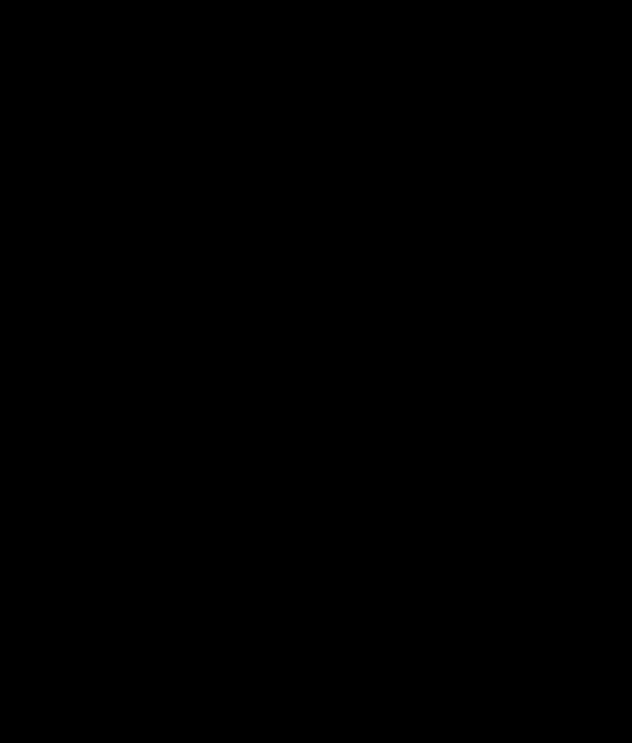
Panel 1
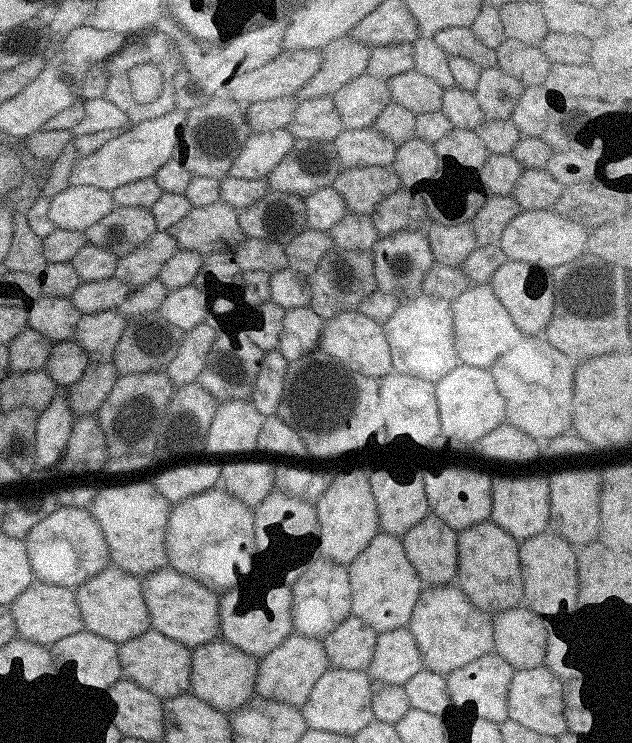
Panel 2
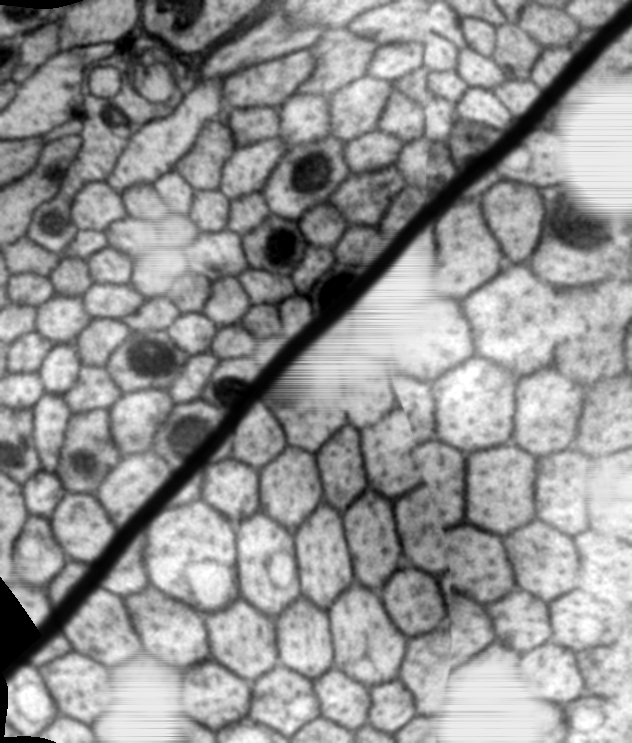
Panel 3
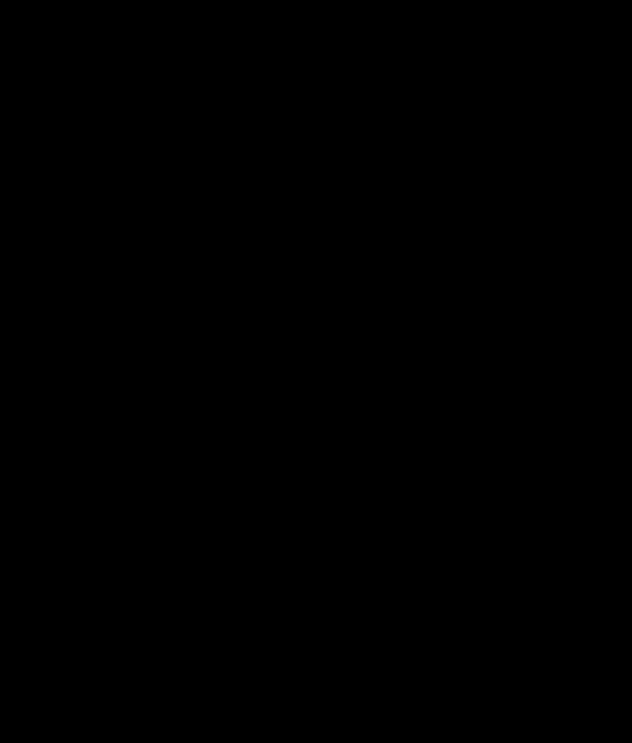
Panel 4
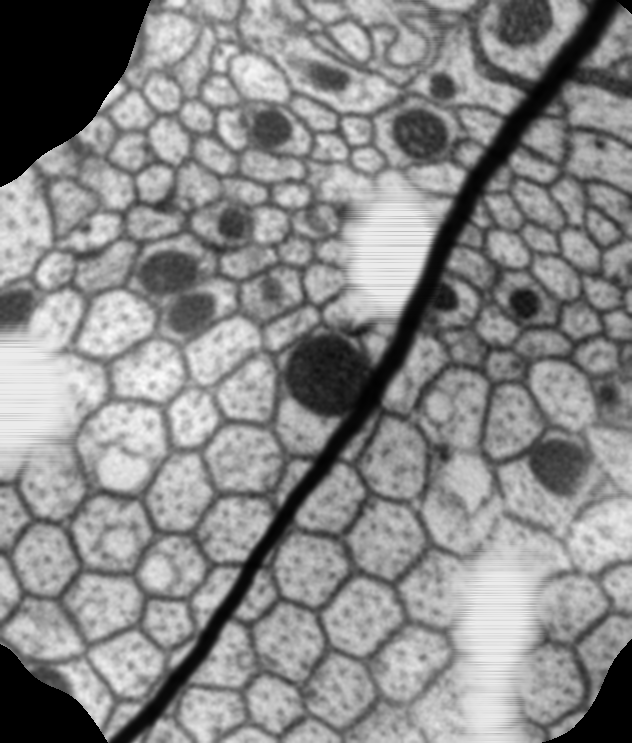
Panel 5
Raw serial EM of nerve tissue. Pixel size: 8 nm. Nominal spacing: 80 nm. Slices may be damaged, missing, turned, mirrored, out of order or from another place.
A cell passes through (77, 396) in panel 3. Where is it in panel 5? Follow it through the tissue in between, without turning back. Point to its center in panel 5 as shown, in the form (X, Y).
(141, 223)

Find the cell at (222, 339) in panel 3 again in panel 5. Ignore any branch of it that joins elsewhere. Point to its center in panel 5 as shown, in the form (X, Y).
(293, 250)

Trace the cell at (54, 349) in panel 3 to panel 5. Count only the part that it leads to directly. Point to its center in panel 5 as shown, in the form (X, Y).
(154, 185)

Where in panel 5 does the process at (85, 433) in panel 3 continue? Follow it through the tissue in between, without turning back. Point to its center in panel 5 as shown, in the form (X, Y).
(108, 268)

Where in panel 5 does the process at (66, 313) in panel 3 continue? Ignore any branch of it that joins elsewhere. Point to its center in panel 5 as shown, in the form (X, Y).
(170, 143)

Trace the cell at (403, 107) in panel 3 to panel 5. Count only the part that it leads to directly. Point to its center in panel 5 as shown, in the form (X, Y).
(504, 211)

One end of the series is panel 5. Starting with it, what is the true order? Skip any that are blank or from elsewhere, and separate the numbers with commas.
5, 2, 3

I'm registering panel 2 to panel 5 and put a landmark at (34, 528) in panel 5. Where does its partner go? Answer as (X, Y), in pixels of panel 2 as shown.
(196, 660)

